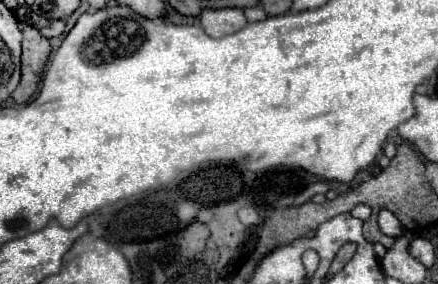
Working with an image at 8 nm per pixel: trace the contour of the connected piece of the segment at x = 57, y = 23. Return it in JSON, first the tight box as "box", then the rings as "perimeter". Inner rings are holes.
{"box":[41,20,65,38],"perimeter":[[[51,20],[47,26],[41,28],[41,34],[45,38],[55,38],[55,36],[61,36],[65,32],[65,22],[63,20]]]}

